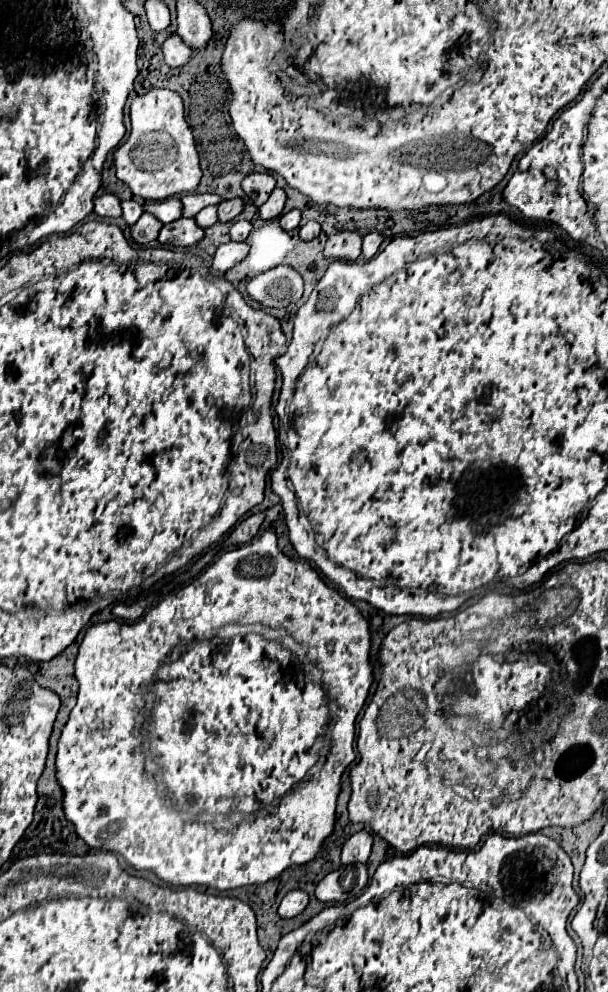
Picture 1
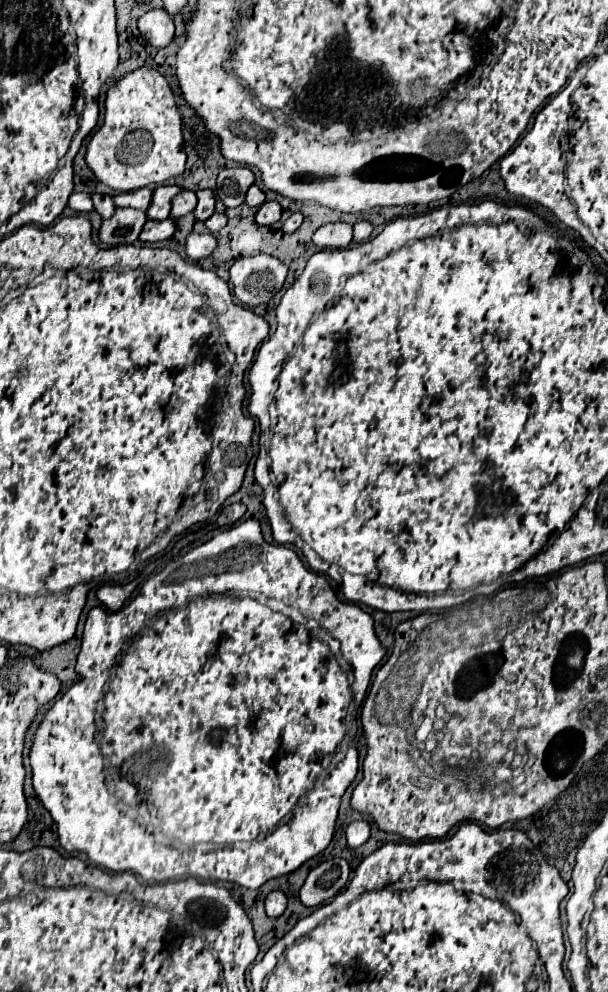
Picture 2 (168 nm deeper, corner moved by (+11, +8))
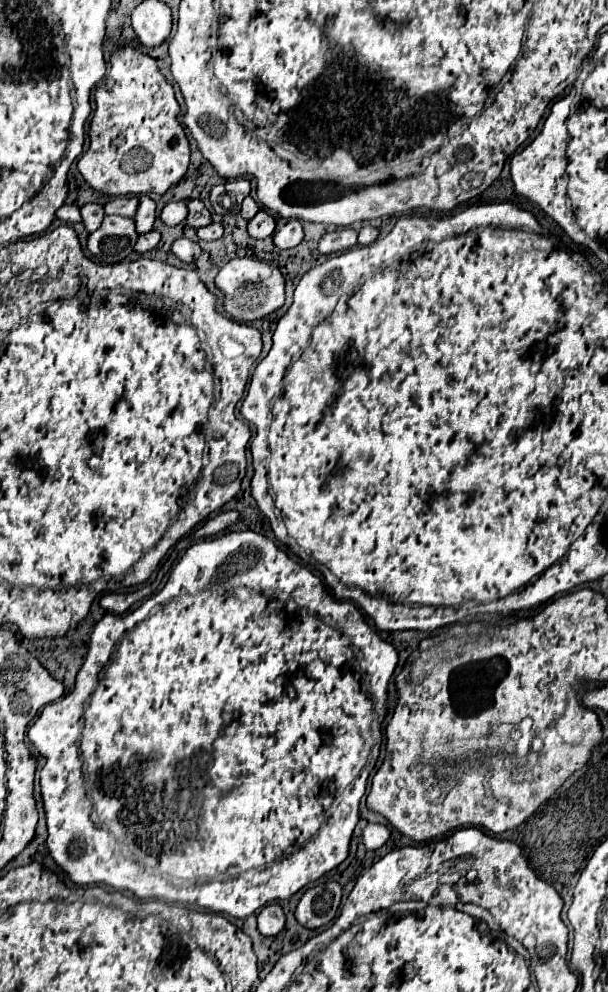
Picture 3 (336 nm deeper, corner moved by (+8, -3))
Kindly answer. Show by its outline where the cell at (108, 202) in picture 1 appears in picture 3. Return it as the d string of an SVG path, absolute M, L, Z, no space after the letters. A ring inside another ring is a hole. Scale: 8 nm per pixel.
M63 205L57 211L57 219L63 219L65 223L79 223L81 221L81 211L77 205Z

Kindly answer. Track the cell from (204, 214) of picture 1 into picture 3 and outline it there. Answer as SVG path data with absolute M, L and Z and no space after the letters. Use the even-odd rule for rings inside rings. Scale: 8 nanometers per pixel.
M173 201L173 203L167 203L163 207L163 211L159 213L159 219L165 223L165 225L179 225L187 219L187 203L185 201Z

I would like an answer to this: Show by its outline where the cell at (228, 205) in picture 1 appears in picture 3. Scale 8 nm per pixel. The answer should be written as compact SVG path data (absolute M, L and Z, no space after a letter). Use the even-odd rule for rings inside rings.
M193 199L193 201L187 201L187 207L189 207L189 215L185 219L185 223L193 229L199 229L199 227L205 227L207 223L211 223L211 213L209 209L205 207L203 201L199 199Z

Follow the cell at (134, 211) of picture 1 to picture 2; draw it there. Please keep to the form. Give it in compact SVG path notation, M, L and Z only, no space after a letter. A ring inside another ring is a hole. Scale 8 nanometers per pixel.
M92 194L92 204L94 204L94 210L102 216L102 218L108 218L114 214L114 202L112 202L112 196L106 196L106 194Z

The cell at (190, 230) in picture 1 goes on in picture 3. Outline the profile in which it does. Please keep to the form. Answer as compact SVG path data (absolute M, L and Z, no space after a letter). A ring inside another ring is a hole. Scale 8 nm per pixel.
M149 231L149 233L139 237L139 243L135 245L135 251L137 253L147 253L147 251L155 249L159 245L159 241L161 241L161 233L159 231Z

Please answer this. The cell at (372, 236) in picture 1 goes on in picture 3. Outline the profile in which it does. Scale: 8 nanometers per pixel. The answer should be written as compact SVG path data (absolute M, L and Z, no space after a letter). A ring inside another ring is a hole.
M365 225L365 227L359 231L359 245L369 245L369 243L373 243L373 241L377 239L377 235L379 235L379 231L377 231L375 227Z

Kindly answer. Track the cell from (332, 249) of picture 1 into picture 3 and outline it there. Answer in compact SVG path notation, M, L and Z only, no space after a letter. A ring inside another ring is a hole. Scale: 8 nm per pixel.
M341 229L341 231L325 233L323 239L319 241L319 251L323 255L329 255L329 253L339 253L339 251L351 249L353 245L357 245L357 231Z

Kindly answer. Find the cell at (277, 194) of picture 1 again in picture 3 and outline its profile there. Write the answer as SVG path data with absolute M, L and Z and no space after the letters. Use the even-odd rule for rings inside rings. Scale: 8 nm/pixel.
M247 195L247 197L243 199L243 205L241 205L241 217L249 221L249 219L253 219L259 211L261 211L261 209L259 209L259 205L253 201L253 197L251 197L251 195Z

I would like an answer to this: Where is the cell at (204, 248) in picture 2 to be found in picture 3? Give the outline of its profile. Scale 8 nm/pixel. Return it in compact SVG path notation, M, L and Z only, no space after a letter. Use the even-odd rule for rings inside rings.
M177 239L171 247L171 251L185 263L193 263L199 255L201 255L201 247L199 243L191 241L191 239Z

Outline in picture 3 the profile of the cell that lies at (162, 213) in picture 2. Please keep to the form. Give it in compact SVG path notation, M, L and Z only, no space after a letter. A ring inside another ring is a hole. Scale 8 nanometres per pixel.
M141 195L139 199L141 203L139 203L139 211L135 213L135 225L139 233L149 233L153 231L153 223L157 219L157 203L147 195Z

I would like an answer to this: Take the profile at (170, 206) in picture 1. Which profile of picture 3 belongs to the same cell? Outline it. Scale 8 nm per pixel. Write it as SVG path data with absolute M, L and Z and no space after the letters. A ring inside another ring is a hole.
M117 197L105 203L107 215L121 215L121 217L135 217L139 207L139 197Z

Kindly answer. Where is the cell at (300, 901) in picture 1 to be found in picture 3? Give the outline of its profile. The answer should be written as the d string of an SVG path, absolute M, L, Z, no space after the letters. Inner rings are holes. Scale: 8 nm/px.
M265 905L257 917L257 927L261 935L277 935L285 927L285 915L281 905Z

